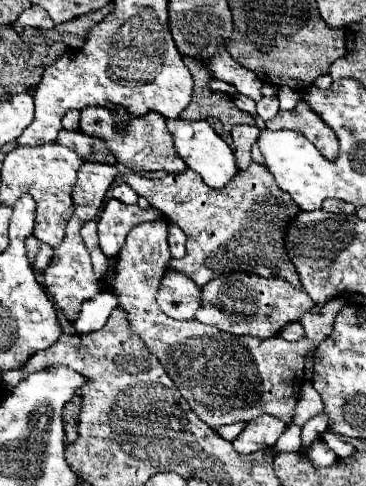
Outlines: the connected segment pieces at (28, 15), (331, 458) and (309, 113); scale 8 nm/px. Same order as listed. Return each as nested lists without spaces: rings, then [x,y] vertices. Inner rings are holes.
[[[30,7],[26,9],[16,21],[14,25],[20,29],[24,27],[38,27],[38,29],[52,29],[54,27],[54,21],[50,19],[50,15],[42,9],[42,7]]]
[[[316,439],[312,443],[312,447],[308,451],[304,451],[308,455],[308,459],[316,465],[316,467],[330,467],[338,457],[336,453],[322,441],[322,439]]]
[[[300,97],[298,107],[294,107],[292,111],[280,111],[276,117],[266,121],[266,128],[271,131],[292,130],[303,134],[330,161],[334,161],[338,155],[336,133],[320,119],[320,115],[312,111],[312,107],[308,107],[304,97]]]

